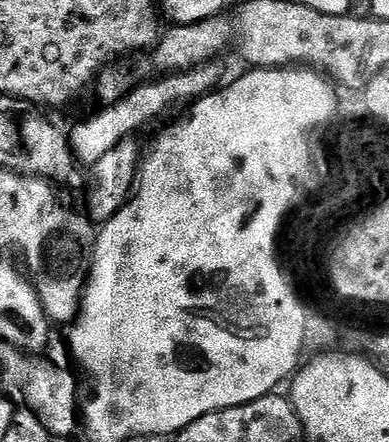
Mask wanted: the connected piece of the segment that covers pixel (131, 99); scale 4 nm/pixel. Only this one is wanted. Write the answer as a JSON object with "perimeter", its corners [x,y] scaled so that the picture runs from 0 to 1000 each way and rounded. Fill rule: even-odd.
{"perimeter":[[[548,138],[527,149],[504,149],[499,158],[442,163],[427,172],[401,174],[401,186],[378,186],[370,195],[350,192],[319,222],[265,244],[275,249],[195,281],[193,296],[183,294],[177,303],[190,346],[216,369],[219,364],[226,371],[254,367],[260,353],[270,353],[270,344],[301,335],[301,326],[311,326],[326,312],[355,305],[352,299],[365,285],[378,285],[396,267],[414,265],[437,240],[476,231],[486,222],[509,226],[522,215],[545,210],[571,188],[563,183],[573,176],[573,158],[563,147],[560,138]]]}

